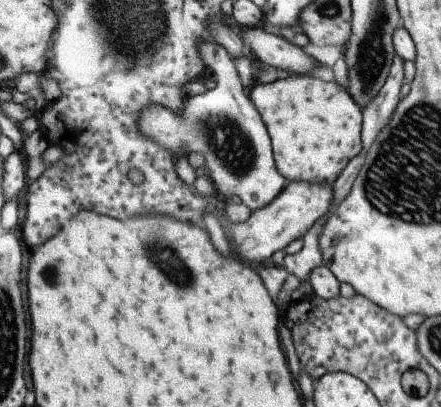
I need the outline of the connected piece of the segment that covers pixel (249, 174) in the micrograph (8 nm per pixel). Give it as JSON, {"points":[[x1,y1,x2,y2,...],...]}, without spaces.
{"points":[[198,40,198,54,205,65,206,72,216,82,212,90,206,90,204,94,184,98,182,112,172,112,170,108,162,108,160,104,142,108,136,120,136,128,144,138,150,138,154,144,164,148,170,156,174,156,174,162,186,164,186,156,190,152,203,154,203,168,208,172,207,177,213,183,217,199,235,199,242,202,250,211,267,206,284,189,284,178,276,171,271,152,271,144,264,128,264,124,254,108,250,98,246,96,242,88,234,64,226,50,212,40]]}

